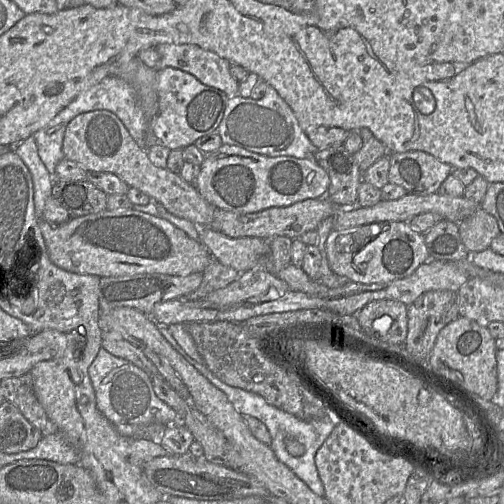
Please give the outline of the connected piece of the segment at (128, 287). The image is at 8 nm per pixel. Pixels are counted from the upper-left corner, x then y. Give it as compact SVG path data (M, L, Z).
M193 273L187 276L173 276L165 274L136 274L136 275L123 275L108 278L100 278L99 284L99 307L100 307L100 321L101 313L108 313L114 309L127 307L134 308L145 315L151 317L154 306L157 303L176 300L179 298L186 298L191 292L196 290L203 279L202 273Z

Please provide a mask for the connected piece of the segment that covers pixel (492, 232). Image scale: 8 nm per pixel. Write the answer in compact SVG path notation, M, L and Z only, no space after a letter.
M480 206L458 225L461 241L470 253L489 248L492 240L501 233L496 219Z

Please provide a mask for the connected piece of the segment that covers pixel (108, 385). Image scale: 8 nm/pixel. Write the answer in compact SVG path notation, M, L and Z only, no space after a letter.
M103 347L89 366L88 374L98 410L121 435L136 438L136 430L150 423L179 423L177 412L156 396L151 377L132 363L113 356Z

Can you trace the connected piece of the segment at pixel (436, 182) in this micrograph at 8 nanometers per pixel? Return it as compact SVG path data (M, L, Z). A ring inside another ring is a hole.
M424 151L388 153L390 168L388 181L403 187L408 194L436 193L453 167Z

